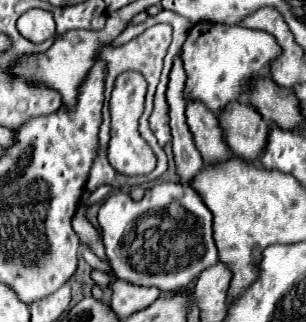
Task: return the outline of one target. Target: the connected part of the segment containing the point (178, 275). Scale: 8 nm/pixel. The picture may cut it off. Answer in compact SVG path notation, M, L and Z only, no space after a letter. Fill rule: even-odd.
M156 184L146 190L140 202L134 202L126 192L114 190L100 206L98 224L102 228L106 256L116 276L136 286L156 286L160 292L178 292L198 278L202 270L218 262L218 250L212 240L212 214L202 198L184 184ZM164 214L174 218L174 230L164 224Z

